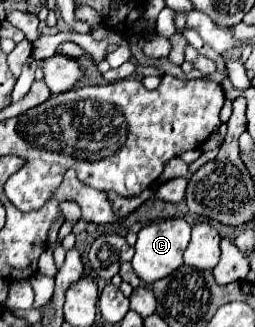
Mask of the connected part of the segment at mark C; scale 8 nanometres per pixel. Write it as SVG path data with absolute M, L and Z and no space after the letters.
M165 219L165 221L157 221L157 223L143 227L137 233L135 257L131 261L135 273L147 285L151 285L157 279L163 279L169 273L173 273L179 265L183 265L183 253L187 249L189 237L191 237L191 225L185 219Z

